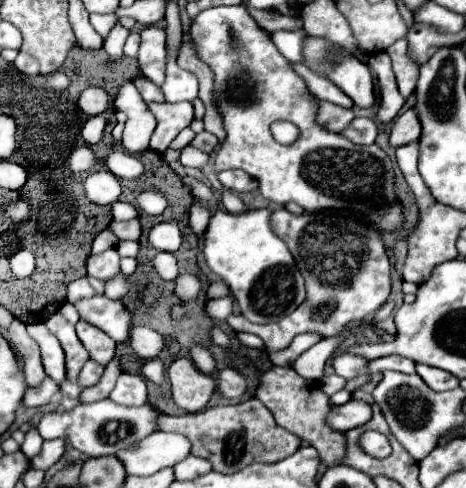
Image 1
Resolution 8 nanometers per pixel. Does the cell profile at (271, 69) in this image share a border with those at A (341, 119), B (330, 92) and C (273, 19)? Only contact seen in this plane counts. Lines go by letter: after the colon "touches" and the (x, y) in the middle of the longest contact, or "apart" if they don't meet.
A: touches (323, 123)
B: touches (305, 82)
C: touches (257, 21)

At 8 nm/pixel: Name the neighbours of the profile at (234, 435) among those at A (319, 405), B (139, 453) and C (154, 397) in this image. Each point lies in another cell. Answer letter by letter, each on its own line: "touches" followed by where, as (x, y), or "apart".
A: touches (276, 421)
B: touches (177, 433)
C: touches (172, 415)

